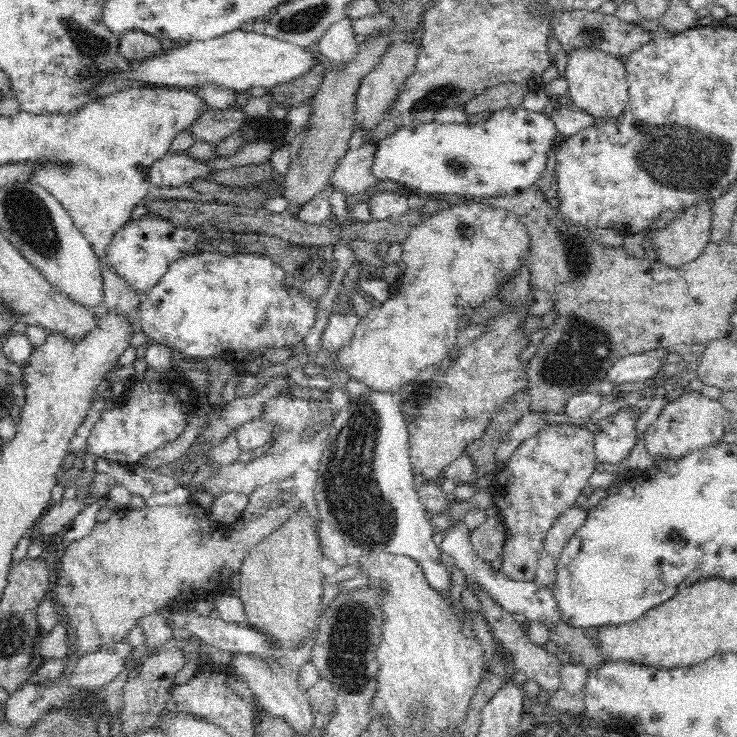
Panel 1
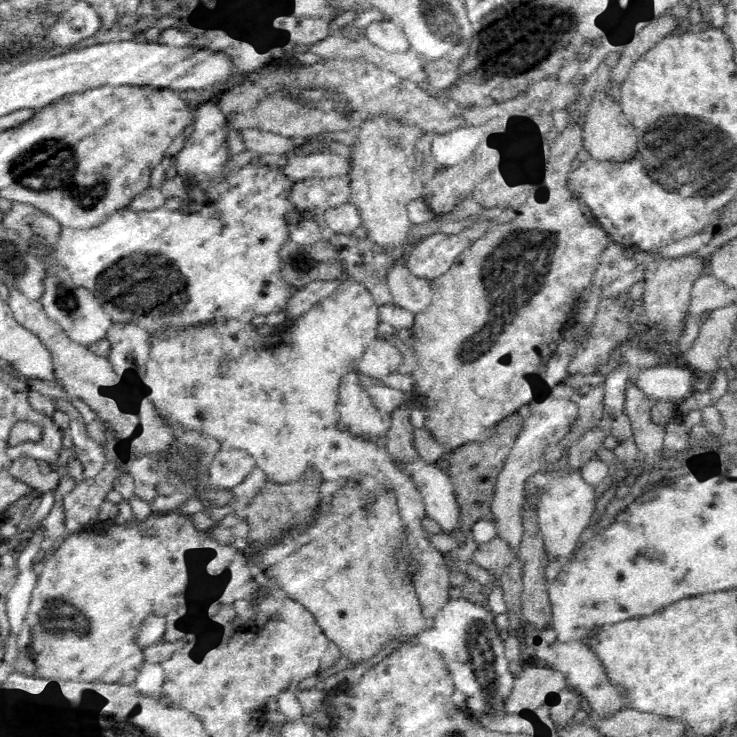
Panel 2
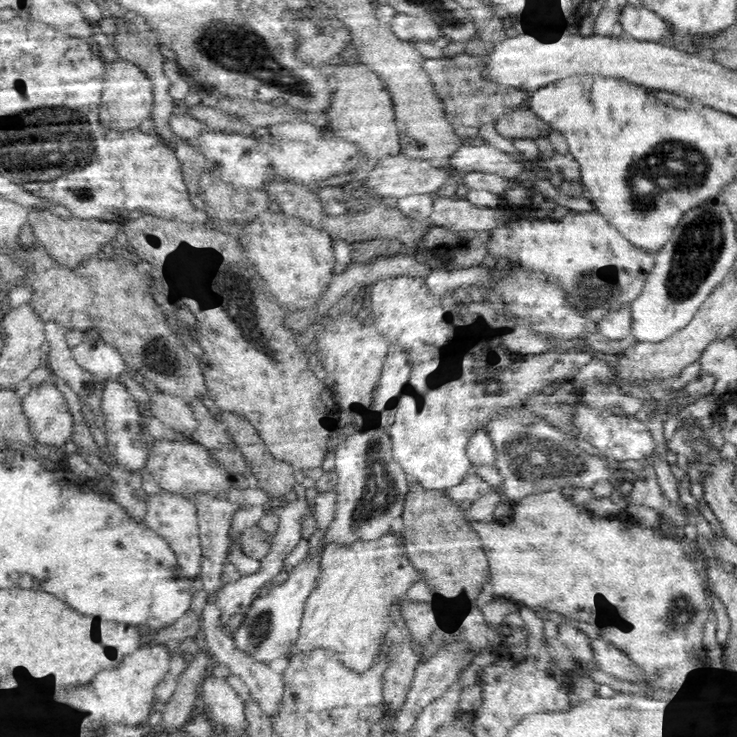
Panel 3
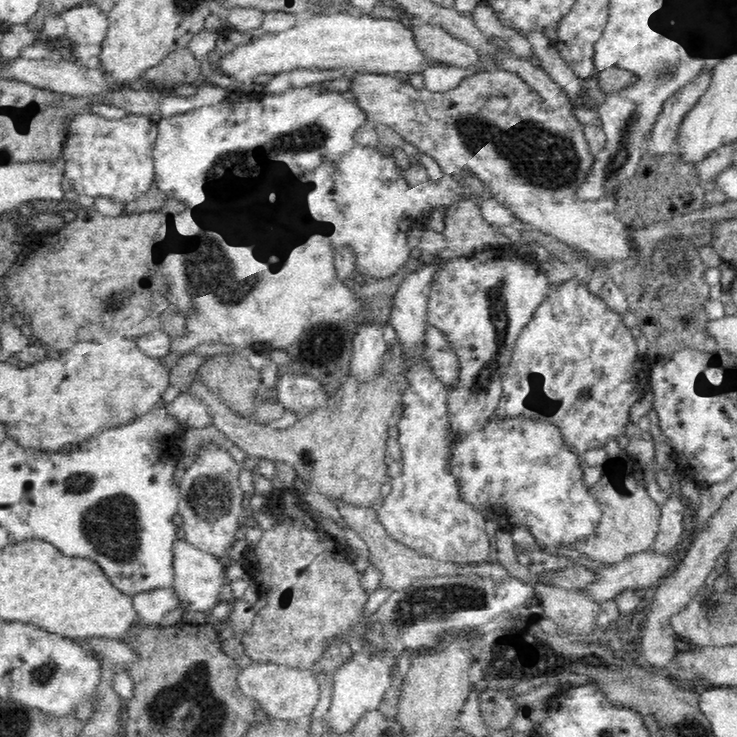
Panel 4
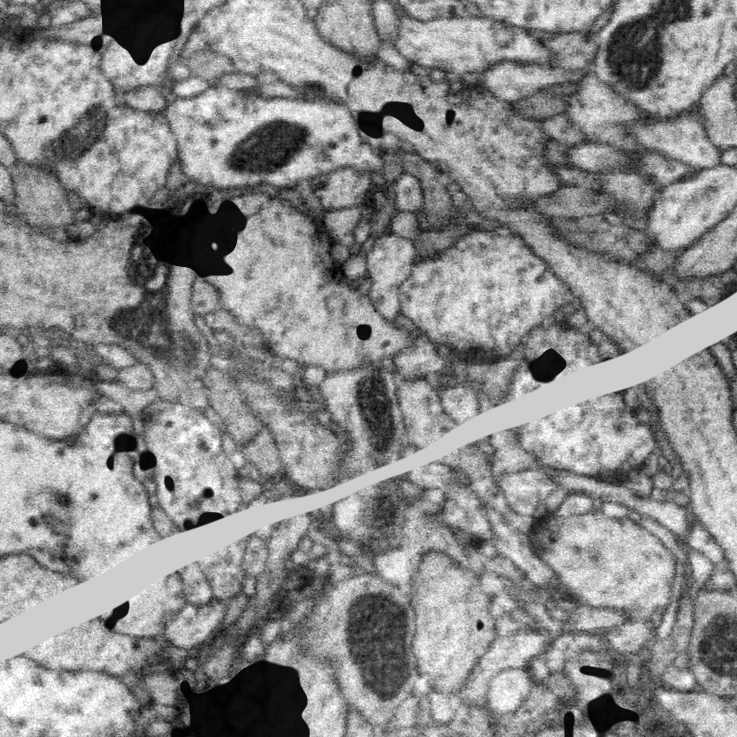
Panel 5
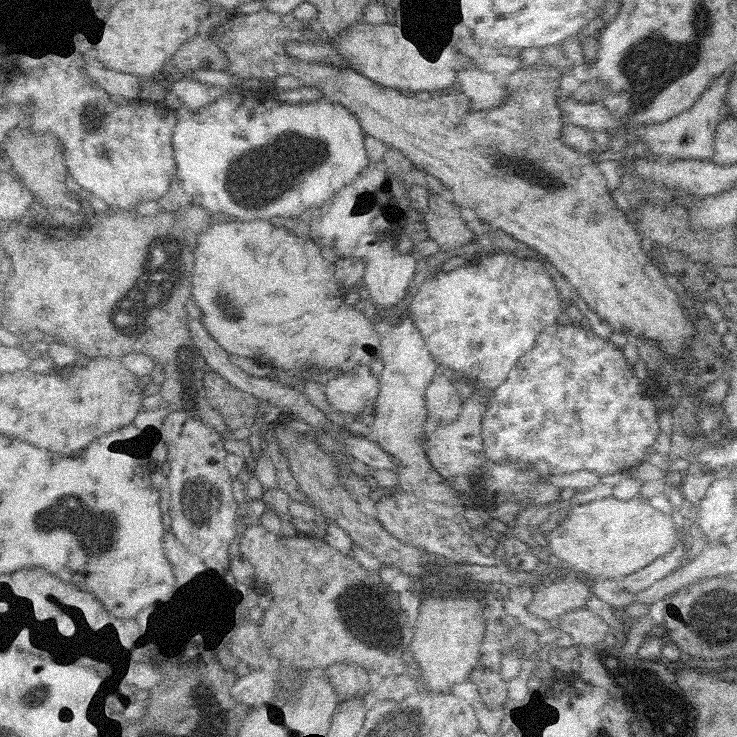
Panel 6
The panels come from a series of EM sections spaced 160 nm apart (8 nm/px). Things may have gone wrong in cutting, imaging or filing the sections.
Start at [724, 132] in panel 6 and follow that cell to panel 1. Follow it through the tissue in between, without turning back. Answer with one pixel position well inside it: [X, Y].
[3, 103]

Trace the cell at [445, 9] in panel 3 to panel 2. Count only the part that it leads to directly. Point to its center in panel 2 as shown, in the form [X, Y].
[435, 26]

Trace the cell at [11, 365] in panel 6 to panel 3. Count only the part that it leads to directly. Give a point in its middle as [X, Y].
[23, 349]

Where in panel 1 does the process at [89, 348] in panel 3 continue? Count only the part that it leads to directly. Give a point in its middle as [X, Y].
[628, 369]

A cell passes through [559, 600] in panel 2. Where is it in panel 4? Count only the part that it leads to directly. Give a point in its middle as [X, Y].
[115, 498]

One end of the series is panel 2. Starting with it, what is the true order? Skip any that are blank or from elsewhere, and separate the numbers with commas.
2, 3, 1, 5, 6, 4

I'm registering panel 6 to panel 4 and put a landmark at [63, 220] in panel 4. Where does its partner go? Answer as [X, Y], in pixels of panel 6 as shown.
[74, 211]

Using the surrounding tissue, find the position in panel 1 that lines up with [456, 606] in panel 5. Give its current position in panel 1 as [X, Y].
[282, 601]

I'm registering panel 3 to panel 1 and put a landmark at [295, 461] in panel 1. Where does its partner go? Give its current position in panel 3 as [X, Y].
[428, 464]

